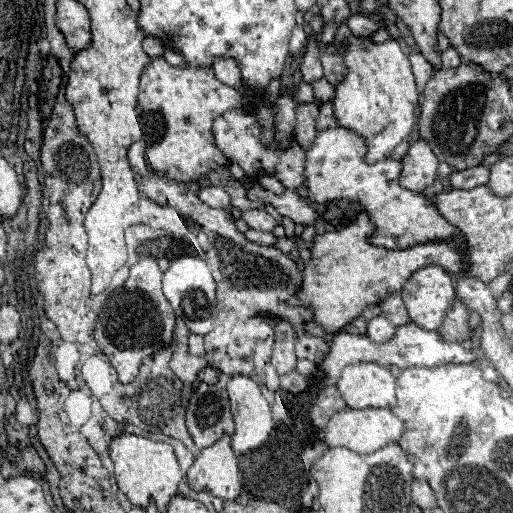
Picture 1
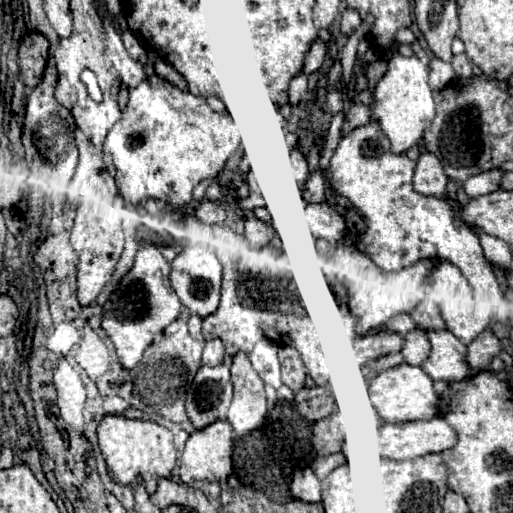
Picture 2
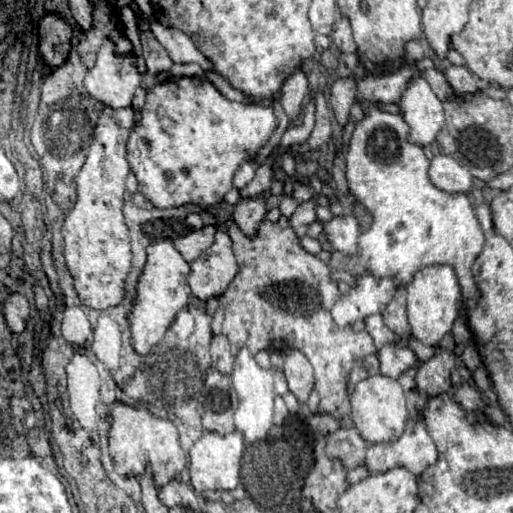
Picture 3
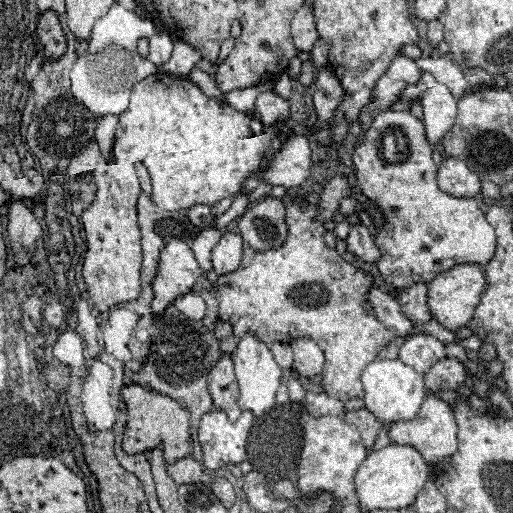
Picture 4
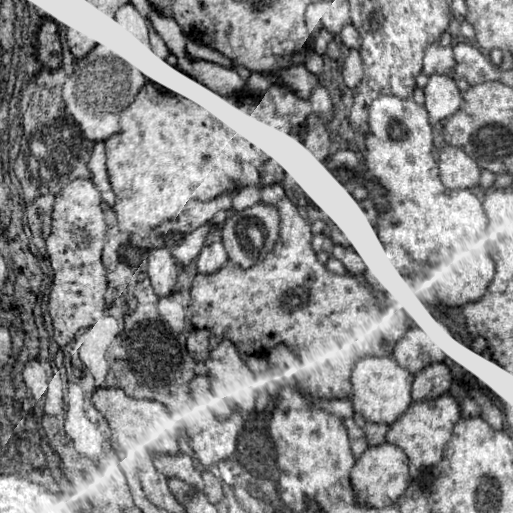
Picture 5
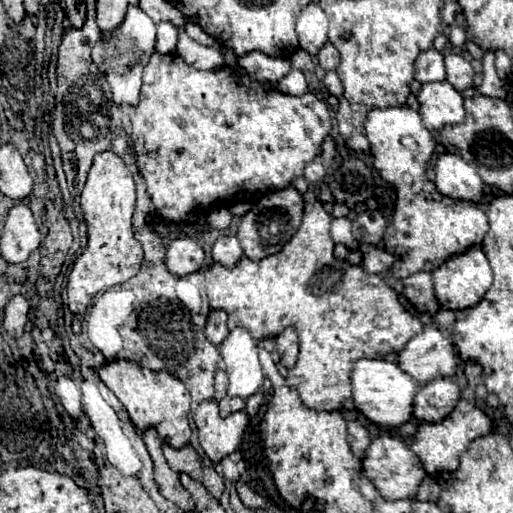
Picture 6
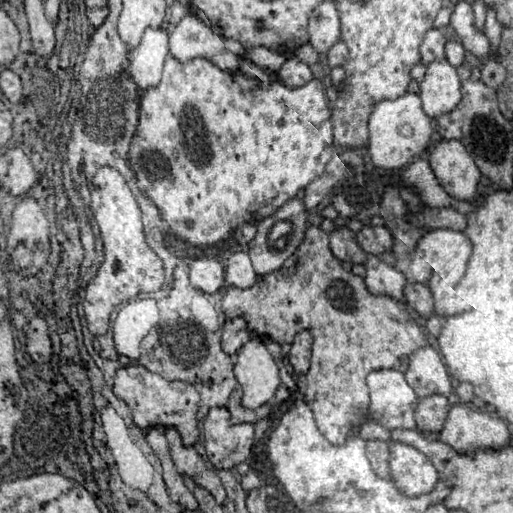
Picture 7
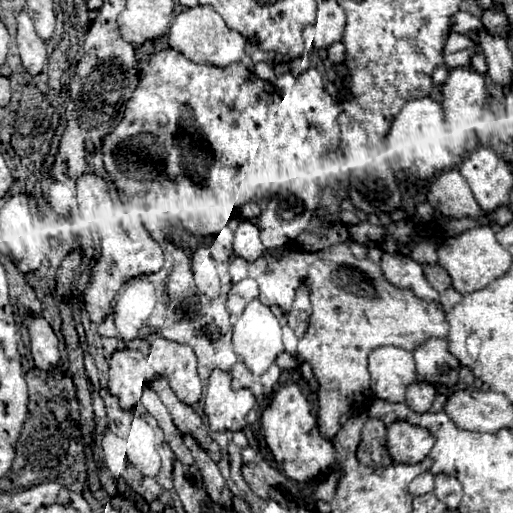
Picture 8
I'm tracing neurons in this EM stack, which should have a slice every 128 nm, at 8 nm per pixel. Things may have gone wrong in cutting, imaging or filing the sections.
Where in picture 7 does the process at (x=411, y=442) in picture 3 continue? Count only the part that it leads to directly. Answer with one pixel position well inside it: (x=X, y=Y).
(x=468, y=429)

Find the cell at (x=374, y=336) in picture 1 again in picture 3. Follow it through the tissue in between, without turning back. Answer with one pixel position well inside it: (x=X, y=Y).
(x=393, y=359)

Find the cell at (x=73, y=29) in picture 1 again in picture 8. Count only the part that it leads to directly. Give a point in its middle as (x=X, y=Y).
(x=148, y=12)

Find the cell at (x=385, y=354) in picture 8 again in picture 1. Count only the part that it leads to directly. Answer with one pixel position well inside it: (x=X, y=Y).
(x=363, y=385)

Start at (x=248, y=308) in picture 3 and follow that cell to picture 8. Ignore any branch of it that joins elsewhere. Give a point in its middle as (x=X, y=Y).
(x=356, y=308)

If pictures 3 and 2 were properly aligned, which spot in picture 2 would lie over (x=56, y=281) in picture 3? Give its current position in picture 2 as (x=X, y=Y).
(x=52, y=287)

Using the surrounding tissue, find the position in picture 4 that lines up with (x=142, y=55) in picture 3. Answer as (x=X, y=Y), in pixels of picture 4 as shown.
(x=125, y=57)

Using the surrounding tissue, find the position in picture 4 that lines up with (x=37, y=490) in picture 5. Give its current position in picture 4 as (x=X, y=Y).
(x=68, y=471)

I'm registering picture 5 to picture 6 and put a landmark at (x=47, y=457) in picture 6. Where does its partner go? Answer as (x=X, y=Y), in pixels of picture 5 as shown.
(x=28, y=467)

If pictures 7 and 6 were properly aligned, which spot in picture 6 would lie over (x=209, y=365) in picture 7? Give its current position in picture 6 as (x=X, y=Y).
(x=197, y=348)

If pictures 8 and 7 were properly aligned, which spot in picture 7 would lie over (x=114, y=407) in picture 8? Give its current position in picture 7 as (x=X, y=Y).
(x=124, y=408)

